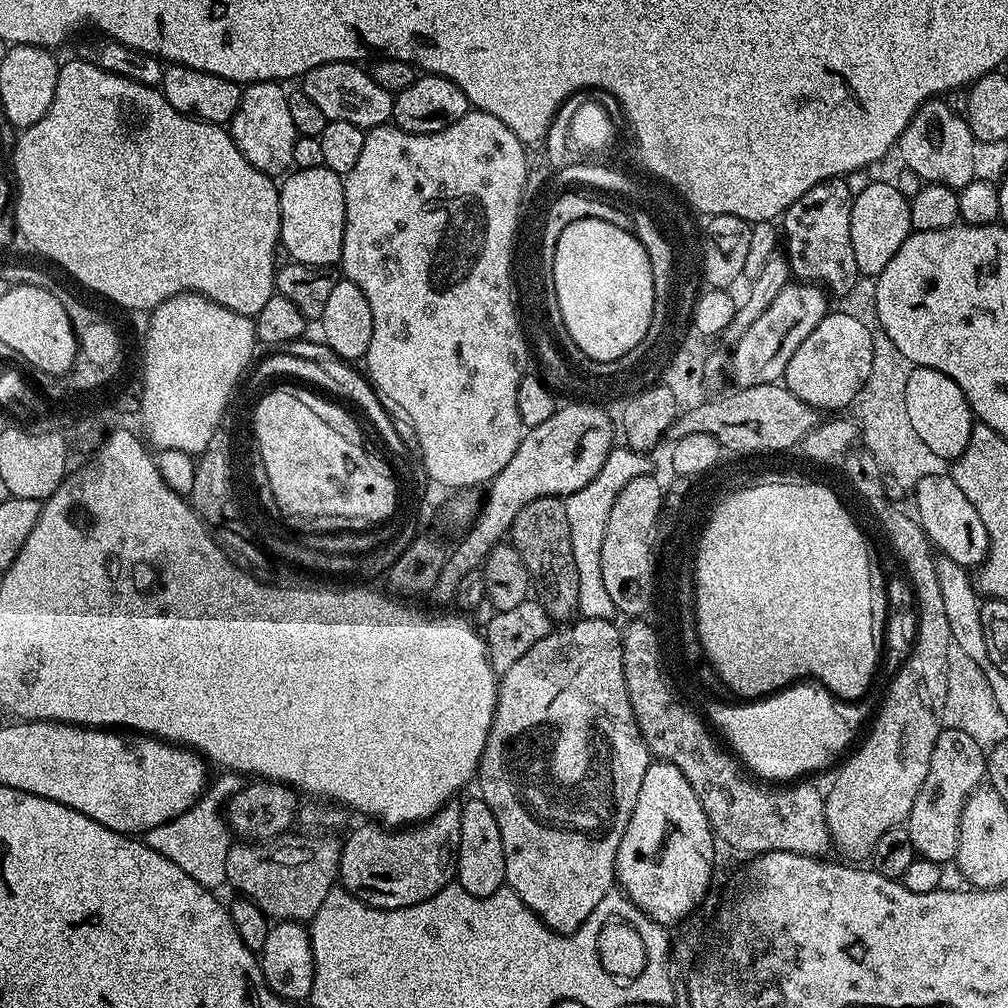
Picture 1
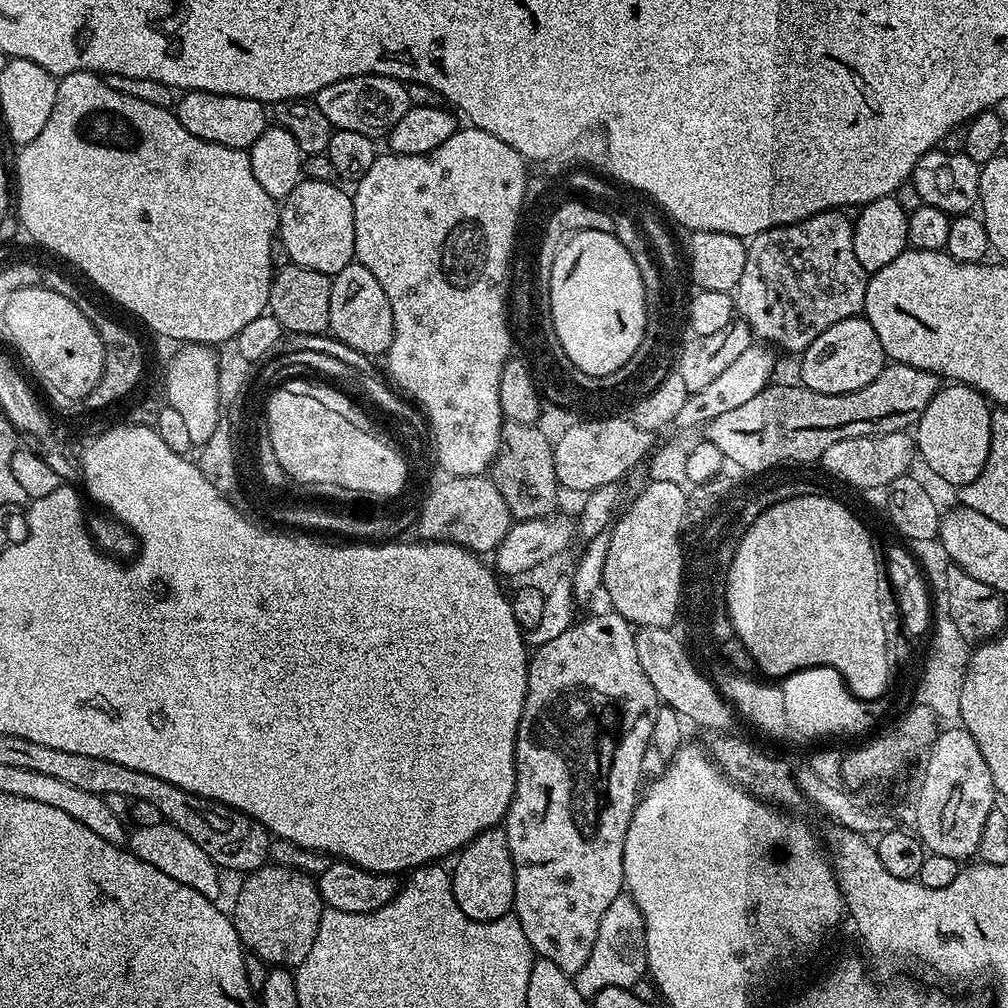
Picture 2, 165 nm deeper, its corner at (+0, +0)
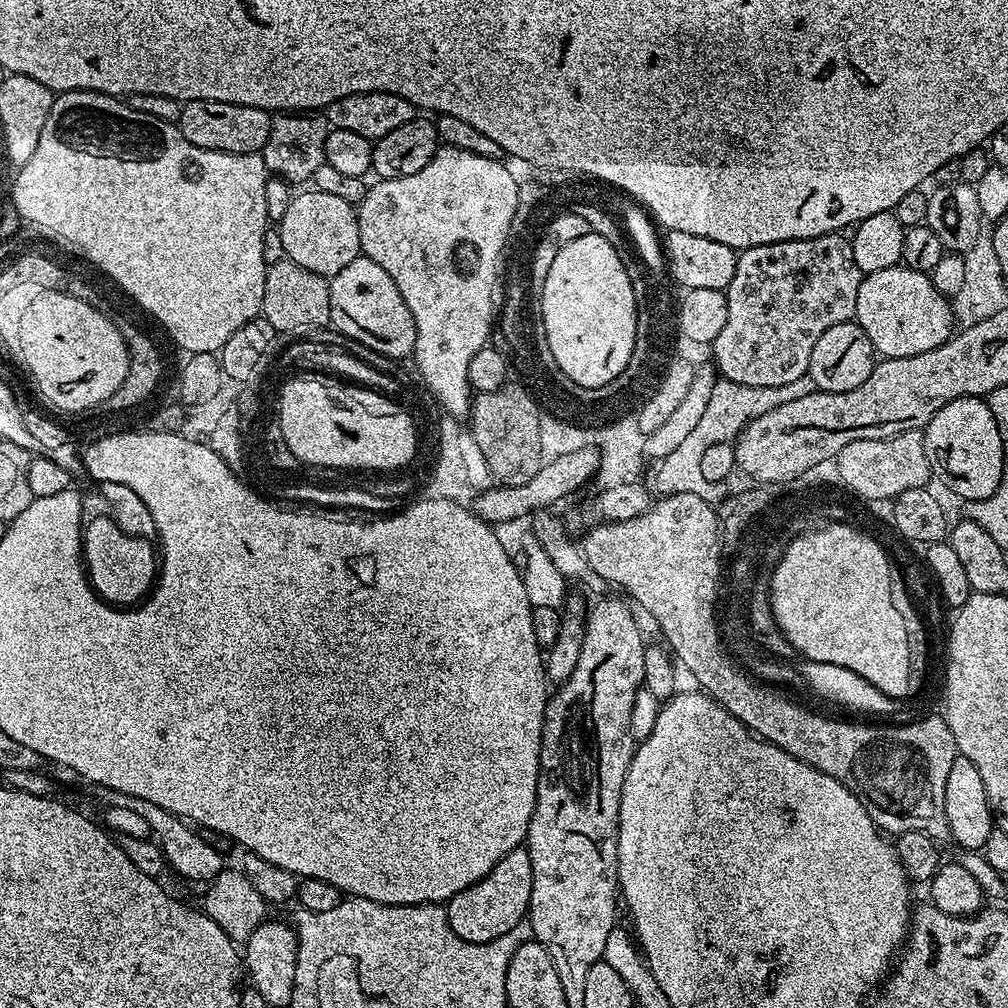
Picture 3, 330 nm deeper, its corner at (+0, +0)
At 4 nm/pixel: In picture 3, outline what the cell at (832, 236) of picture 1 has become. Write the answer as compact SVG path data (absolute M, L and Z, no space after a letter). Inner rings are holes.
M840 232L743 249L736 257L734 278L726 290L726 326L722 326L722 334L710 346L717 373L723 379L746 386L786 386L808 375L810 354L814 354L818 338L830 326L847 324L855 317L861 279L851 239Z

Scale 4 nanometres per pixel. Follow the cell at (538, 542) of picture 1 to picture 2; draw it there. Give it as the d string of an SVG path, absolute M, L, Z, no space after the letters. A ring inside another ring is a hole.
M504 421L500 428L500 445L492 459L490 478L498 486L498 494L510 510L513 521L537 520L557 511L556 471L554 470L553 441L536 424Z

